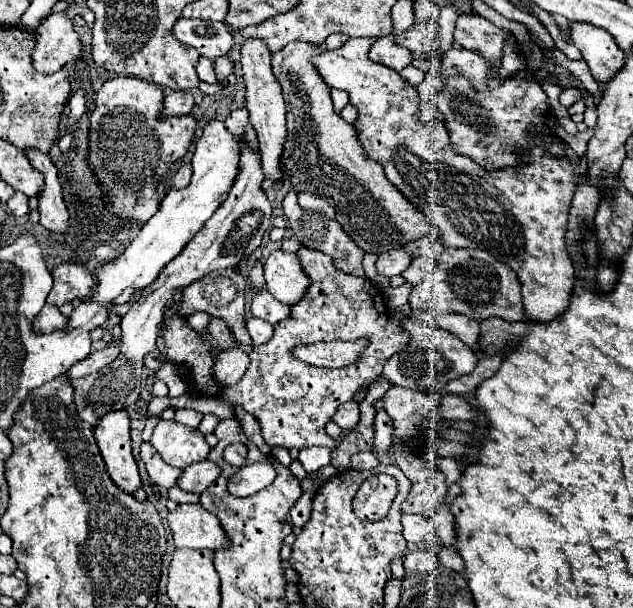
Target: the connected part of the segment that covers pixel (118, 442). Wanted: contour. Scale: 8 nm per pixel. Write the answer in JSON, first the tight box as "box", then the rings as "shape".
{"box":[94,411,140,493],"shape":[[[128,411],[104,413],[94,429],[94,437],[112,481],[126,493],[134,493],[140,487],[140,477],[132,455]]]}

